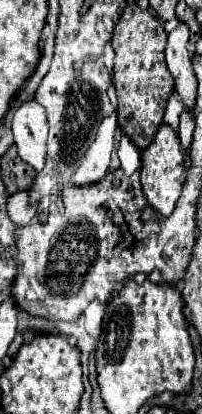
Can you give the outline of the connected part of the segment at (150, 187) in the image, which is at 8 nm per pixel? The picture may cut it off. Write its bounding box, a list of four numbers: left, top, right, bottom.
[141,124,185,216]

